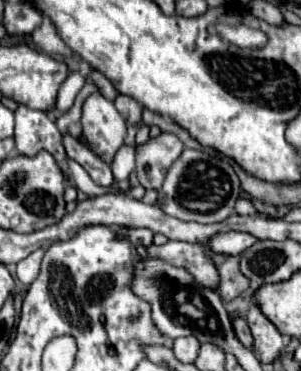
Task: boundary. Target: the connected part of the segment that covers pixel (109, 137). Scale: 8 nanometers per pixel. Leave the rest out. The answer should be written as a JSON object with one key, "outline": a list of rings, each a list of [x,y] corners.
{"outline":[[[95,91],[85,99],[79,123],[83,131],[81,135],[93,153],[109,165],[127,135],[127,123],[121,113],[109,99]]]}

